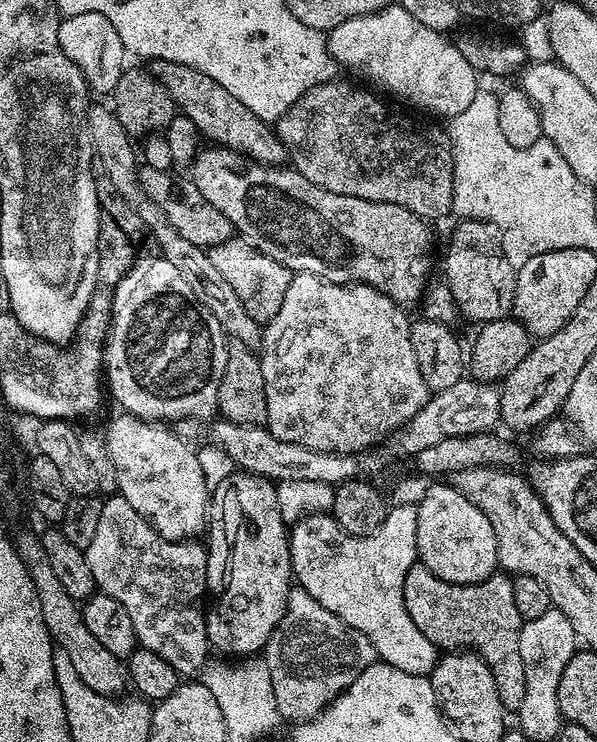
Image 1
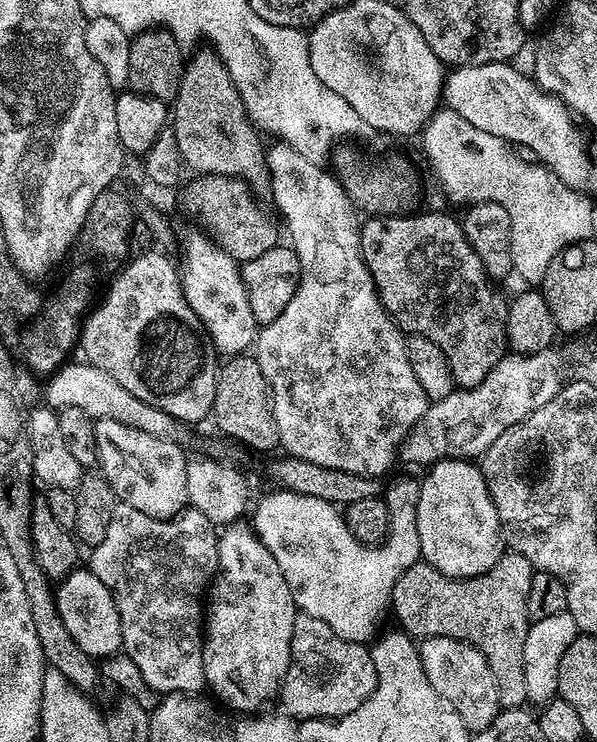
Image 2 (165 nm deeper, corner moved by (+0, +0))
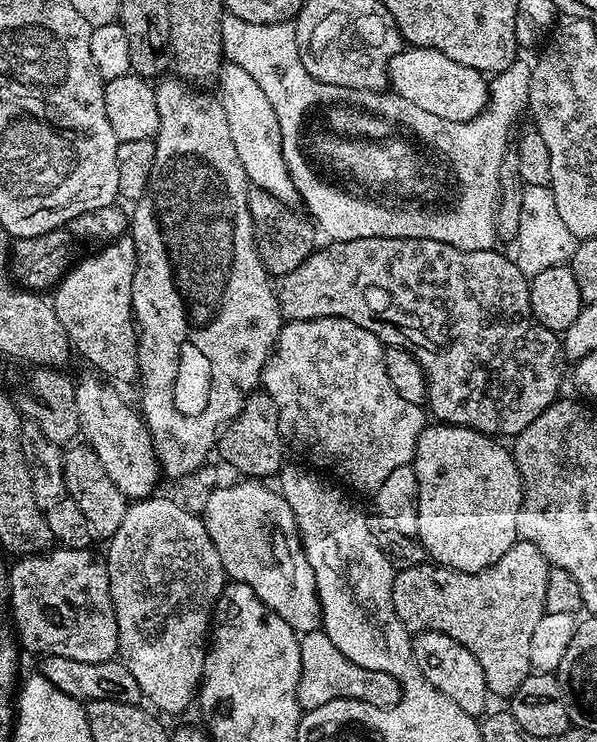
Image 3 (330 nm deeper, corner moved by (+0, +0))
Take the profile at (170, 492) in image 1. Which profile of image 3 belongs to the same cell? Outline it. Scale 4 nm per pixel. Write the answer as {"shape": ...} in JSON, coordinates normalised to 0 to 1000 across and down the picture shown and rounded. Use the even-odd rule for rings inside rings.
{"shape":[[[154,507],[126,513],[134,588],[139,597],[164,612],[164,623],[171,623],[178,639],[184,639],[191,655],[198,655],[216,675],[240,674],[263,662],[261,646],[271,642],[268,621],[261,619],[261,605],[255,601],[255,584],[241,573],[241,562],[233,554],[201,540],[186,516]]]}

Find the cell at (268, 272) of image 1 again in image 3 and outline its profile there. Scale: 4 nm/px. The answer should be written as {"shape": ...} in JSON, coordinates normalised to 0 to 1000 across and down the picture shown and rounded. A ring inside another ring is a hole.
{"shape":[[[600,321],[586,326],[549,326],[531,333],[506,353],[496,364],[486,364],[486,369],[467,373],[459,387],[471,427],[477,433],[524,431],[526,429],[546,429],[548,426],[571,426],[593,439],[606,439],[606,445],[620,445],[637,457],[638,464],[653,469],[672,469],[693,482],[710,496],[714,515],[717,516],[717,538],[714,550],[724,555],[732,567],[740,571],[765,571],[776,577],[791,577],[796,582],[812,582],[826,590],[863,590],[869,584],[888,574],[891,569],[940,532],[938,528],[938,485],[941,487],[941,458],[933,449],[923,447],[899,434],[888,412],[886,373],[868,364],[863,349],[856,344],[843,345],[831,340],[829,333],[814,337],[794,337],[782,340],[772,334],[754,332],[747,326],[734,326],[720,321]]]}

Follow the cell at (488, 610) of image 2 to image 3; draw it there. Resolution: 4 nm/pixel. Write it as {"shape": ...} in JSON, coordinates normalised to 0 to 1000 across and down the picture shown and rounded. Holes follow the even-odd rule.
{"shape":[[[866,726],[864,733],[854,736],[854,741],[848,741],[848,747],[841,747],[841,752],[834,752],[834,757],[827,757],[827,763],[821,763],[806,771],[769,771],[759,765],[735,764],[724,757],[712,757],[692,765],[673,765],[665,770],[660,779],[660,795],[657,796],[660,822],[667,827],[670,837],[683,845],[685,853],[739,852],[754,860],[760,860],[760,865],[774,865],[774,871],[781,871],[781,876],[787,876],[787,881],[794,881],[794,887],[801,887],[801,898],[807,898],[807,908],[814,908],[814,925],[819,934],[826,939],[844,938],[844,941],[856,941],[861,930],[868,930],[868,925],[874,925],[874,919],[893,904],[888,892],[888,864],[901,838],[913,827],[911,813],[915,811],[920,764],[918,753],[908,747],[908,741],[901,741],[901,736],[894,736],[886,728]]]}

